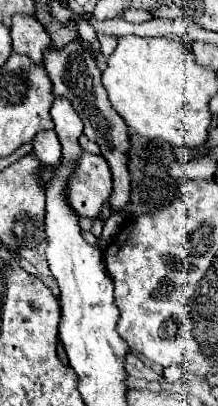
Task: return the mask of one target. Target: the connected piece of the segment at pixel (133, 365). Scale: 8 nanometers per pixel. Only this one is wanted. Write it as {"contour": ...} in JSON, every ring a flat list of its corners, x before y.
{"contour":[[131,350,127,352,125,356,125,372,135,376,135,378,145,378,145,380,157,380,157,382,163,382,161,376,157,376,151,368,147,368]]}

